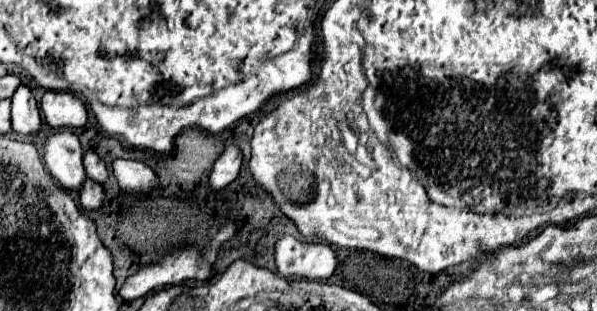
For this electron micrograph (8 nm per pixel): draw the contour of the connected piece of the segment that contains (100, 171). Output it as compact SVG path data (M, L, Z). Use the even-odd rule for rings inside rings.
M86 151L84 153L84 171L90 179L94 179L96 183L104 183L108 179L108 169L106 163L94 153L94 151Z

